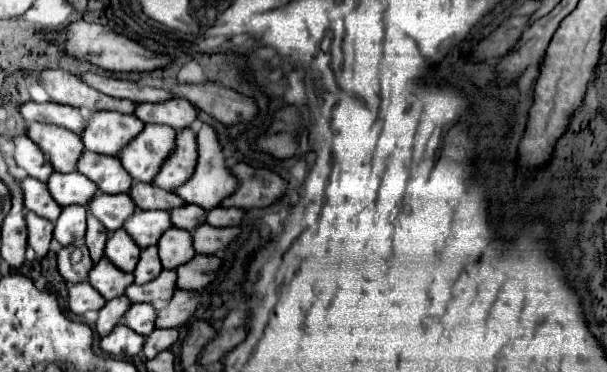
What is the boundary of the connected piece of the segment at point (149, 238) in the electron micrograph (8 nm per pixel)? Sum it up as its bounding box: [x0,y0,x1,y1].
[124,210,174,248]

